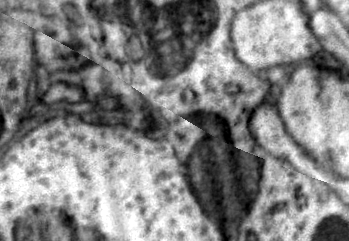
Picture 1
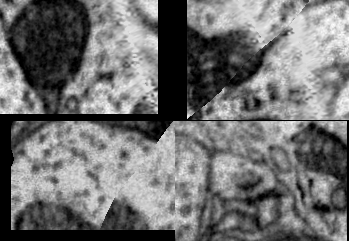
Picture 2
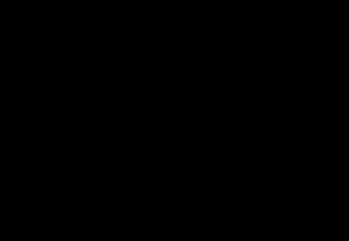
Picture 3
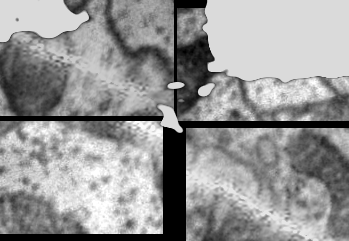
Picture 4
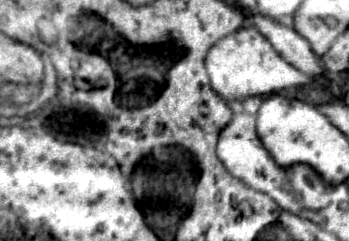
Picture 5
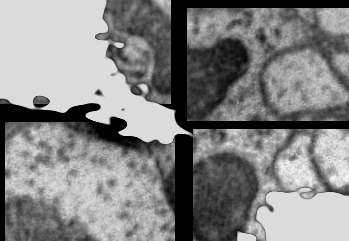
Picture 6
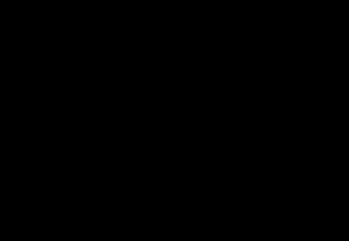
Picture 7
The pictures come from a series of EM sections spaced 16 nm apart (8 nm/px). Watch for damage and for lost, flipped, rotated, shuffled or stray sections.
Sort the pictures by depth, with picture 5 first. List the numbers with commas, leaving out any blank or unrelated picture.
5, 4, 6, 2, 1

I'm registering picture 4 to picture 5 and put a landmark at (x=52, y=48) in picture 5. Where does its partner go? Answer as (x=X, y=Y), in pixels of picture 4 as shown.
(x=270, y=169)

